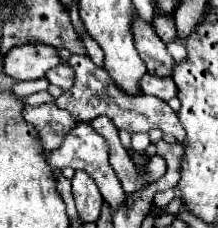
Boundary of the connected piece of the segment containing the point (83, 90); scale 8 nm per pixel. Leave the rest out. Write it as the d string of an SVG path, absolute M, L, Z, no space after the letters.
M72 56L68 62L74 72L76 80L70 90L66 90L60 98L56 98L56 104L64 110L68 110L78 122L90 122L96 116L108 116L118 130L128 130L130 134L134 132L148 132L152 128L162 130L164 134L172 134L180 144L186 140L186 132L176 116L176 112L168 106L168 102L154 98L154 96L128 96L118 86L112 84L112 78L106 74L104 68L96 66L88 56Z

